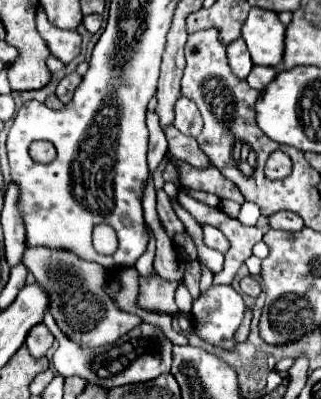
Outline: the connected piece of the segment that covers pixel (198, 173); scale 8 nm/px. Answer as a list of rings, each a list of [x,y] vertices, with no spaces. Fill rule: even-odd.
[[[175,160],[179,164],[179,172],[181,172],[181,184],[187,184],[187,188],[193,190],[203,190],[203,192],[211,192],[215,196],[219,196],[221,200],[235,200],[239,204],[243,204],[243,194],[239,192],[239,188],[235,184],[231,184],[231,180],[225,180],[225,176],[215,168],[193,168],[181,160]]]

